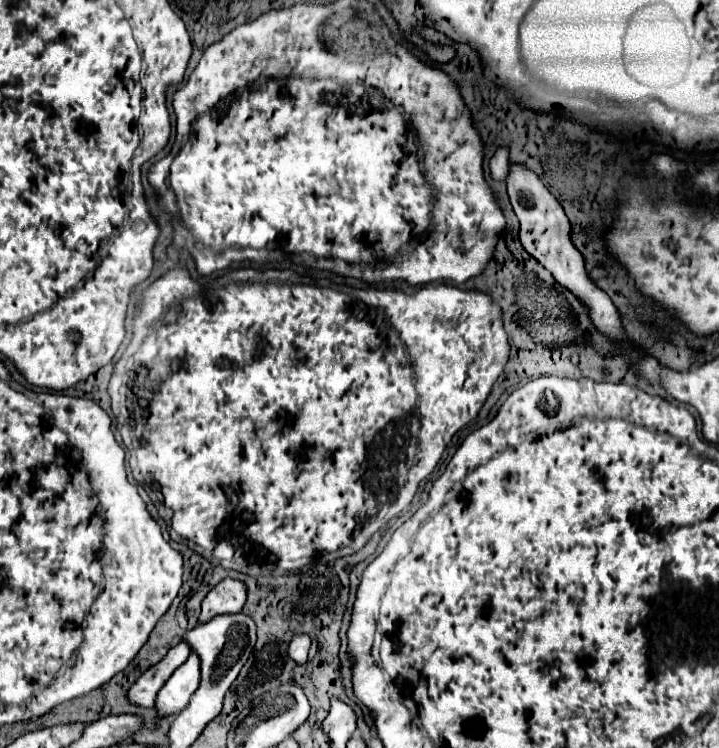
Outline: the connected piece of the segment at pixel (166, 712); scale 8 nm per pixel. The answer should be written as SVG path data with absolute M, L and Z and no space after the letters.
M190 656L182 666L174 670L168 682L160 688L156 696L158 718L180 714L188 706L188 700L196 692L196 688L198 688L198 658Z

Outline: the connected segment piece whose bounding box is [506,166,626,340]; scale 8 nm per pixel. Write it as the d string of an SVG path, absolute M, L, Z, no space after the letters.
M512 166L506 182L508 182L510 202L520 220L520 240L522 240L524 250L528 254L532 254L544 268L548 268L558 284L562 284L564 288L574 292L590 308L590 318L604 336L608 336L610 340L626 340L626 336L622 332L620 316L618 316L612 300L608 298L606 292L602 292L588 278L588 274L584 270L584 258L570 240L570 224L564 214L564 208L558 204L558 200L548 192L548 188L540 182L540 178L524 166Z

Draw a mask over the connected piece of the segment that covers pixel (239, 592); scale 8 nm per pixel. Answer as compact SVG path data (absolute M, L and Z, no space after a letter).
M226 578L216 588L212 588L204 598L198 622L204 624L220 614L236 614L242 610L244 602L246 602L246 586L240 580Z

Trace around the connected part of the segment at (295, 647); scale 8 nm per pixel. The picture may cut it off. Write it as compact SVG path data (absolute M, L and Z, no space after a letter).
M306 634L294 636L294 640L288 644L288 656L290 656L296 664L304 664L304 662L306 662L308 650L310 650L310 638L308 638Z

